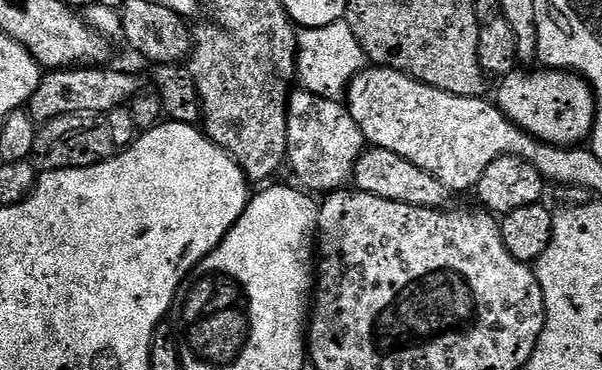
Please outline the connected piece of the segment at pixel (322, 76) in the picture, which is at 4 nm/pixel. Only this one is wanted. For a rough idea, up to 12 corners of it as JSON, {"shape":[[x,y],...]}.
{"shape":[[344,20],[297,35],[296,77],[341,102],[367,59]]}

